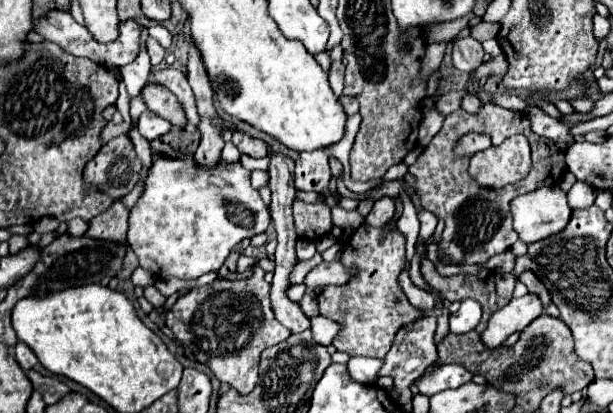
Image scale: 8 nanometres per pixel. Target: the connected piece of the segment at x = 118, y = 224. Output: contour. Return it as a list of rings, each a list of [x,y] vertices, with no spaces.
[[[116,199],[104,213],[96,215],[90,221],[90,229],[86,231],[86,235],[96,239],[124,241],[126,229],[128,229],[128,207],[122,203],[122,199]]]

